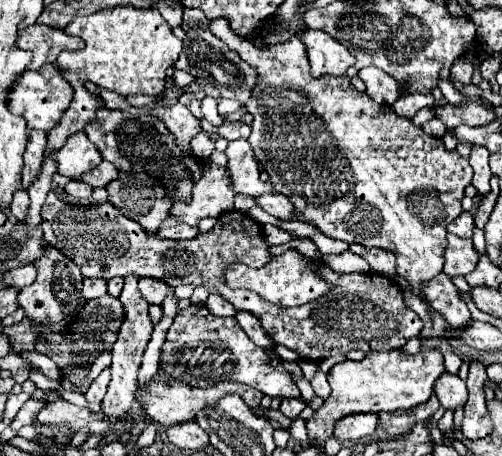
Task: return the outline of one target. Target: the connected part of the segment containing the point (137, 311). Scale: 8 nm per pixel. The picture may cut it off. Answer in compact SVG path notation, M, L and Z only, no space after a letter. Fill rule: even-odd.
M133 274L125 276L125 284L123 284L123 292L121 292L119 300L123 302L123 308L125 308L125 322L123 322L123 326L119 330L119 338L113 344L113 350L111 350L111 354L113 354L111 382L109 382L109 388L107 388L107 394L103 398L103 402L101 402L101 408L103 408L105 416L123 420L125 414L129 412L133 400L135 400L137 370L139 370L145 346L151 338L151 320L149 320L149 314L147 314L149 304L143 298L143 294L139 292L139 286L137 286L137 276L133 276Z

